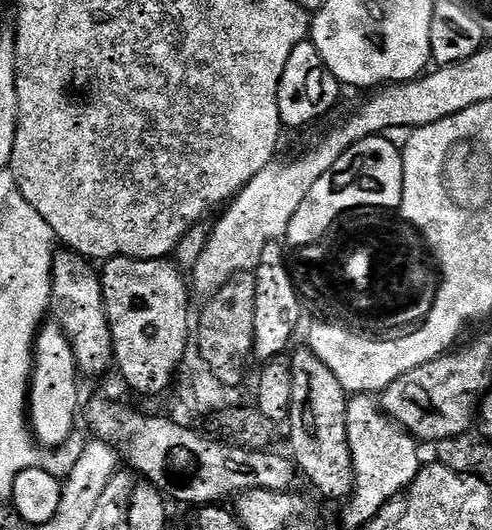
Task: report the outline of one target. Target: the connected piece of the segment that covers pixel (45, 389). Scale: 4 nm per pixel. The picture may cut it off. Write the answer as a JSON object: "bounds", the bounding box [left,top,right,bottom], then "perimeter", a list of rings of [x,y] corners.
{"bounds":[29,323,81,446],"perimeter":[[[55,323],[44,324],[35,338],[35,367],[29,386],[29,428],[40,446],[61,446],[76,432],[75,412],[81,409],[78,379],[75,356],[63,330]]]}

